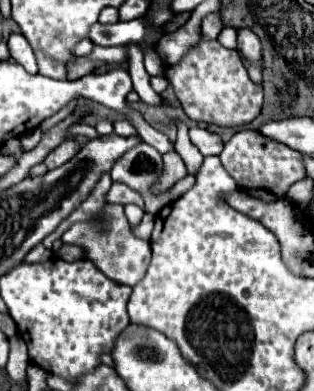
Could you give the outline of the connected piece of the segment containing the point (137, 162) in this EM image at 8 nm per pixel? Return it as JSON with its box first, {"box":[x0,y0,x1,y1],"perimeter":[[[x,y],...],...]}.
{"box":[114,142,194,214],"perimeter":[[[142,142],[140,146],[128,150],[124,158],[120,158],[120,162],[114,168],[114,182],[124,182],[132,190],[140,192],[144,198],[144,210],[148,214],[156,214],[162,206],[180,198],[194,186],[194,178],[188,174],[182,180],[178,180],[172,188],[156,194],[154,186],[158,184],[162,172],[164,172],[162,154],[154,146]]]}

